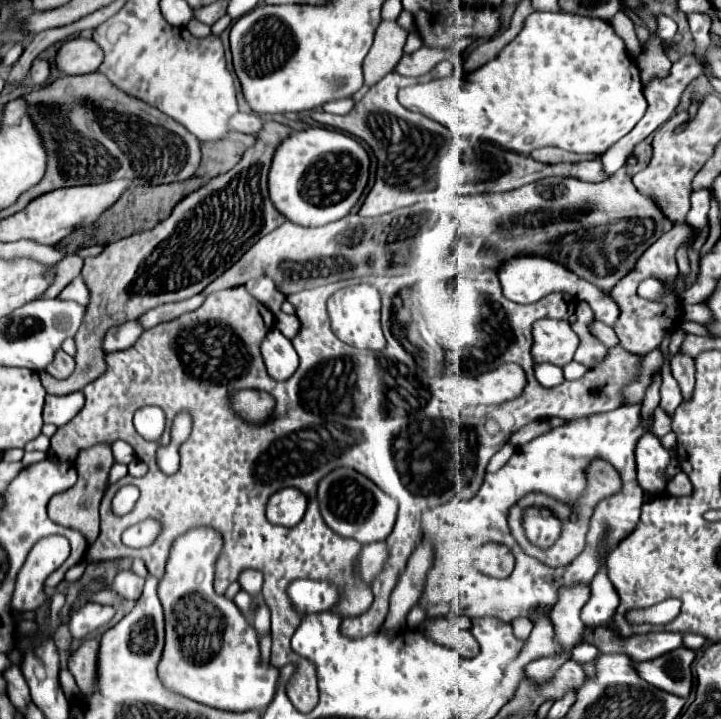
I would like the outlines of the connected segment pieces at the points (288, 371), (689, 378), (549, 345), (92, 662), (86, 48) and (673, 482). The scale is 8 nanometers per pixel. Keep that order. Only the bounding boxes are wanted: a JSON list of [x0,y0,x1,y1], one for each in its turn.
[[262,328,298,380],[672,356,694,400],[532,320,578,368],[68,640,98,696],[54,38,102,76],[666,472,692,496]]

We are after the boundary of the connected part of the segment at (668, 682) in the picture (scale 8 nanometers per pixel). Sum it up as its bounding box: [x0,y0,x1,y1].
[634,646,694,698]

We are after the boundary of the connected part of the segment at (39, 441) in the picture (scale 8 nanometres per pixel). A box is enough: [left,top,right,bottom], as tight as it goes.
[24,434,50,452]

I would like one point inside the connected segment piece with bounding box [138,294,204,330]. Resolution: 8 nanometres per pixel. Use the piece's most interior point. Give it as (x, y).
(163, 313)

